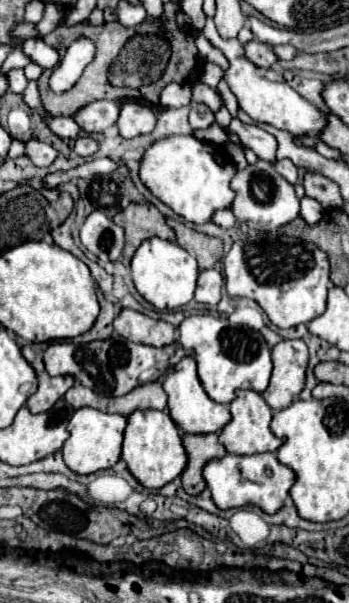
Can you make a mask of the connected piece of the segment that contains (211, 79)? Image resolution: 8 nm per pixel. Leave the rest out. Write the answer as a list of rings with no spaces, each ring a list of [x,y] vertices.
[[[205,61],[205,63],[203,63],[201,81],[205,81],[209,87],[217,89],[217,83],[219,83],[219,79],[221,79],[221,77],[223,77],[223,71],[221,71],[221,67],[219,67],[219,65],[209,63],[209,61]]]

